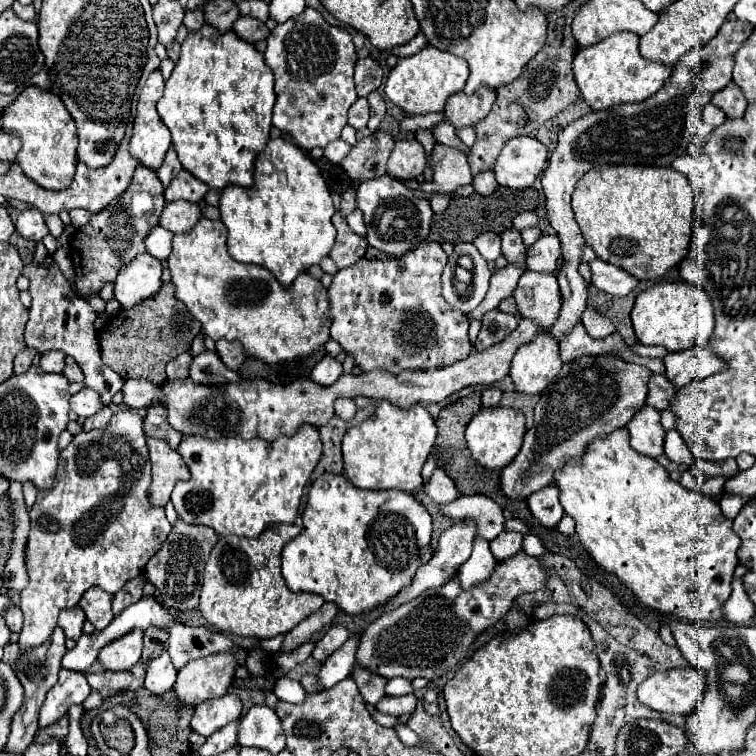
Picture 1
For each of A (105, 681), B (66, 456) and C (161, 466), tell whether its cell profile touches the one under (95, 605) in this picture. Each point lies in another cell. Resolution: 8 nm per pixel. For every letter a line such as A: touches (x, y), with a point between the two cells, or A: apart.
A: apart
B: touches (93, 587)
C: apart

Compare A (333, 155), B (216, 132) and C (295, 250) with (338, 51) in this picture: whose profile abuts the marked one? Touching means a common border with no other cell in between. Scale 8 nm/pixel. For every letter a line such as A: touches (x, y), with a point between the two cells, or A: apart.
A: touches (332, 141)
B: touches (273, 87)
C: touches (300, 146)

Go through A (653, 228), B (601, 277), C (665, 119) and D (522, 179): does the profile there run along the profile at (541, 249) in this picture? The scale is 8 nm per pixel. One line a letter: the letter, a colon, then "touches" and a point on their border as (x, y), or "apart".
A: apart
B: apart
C: touches (559, 244)
D: apart

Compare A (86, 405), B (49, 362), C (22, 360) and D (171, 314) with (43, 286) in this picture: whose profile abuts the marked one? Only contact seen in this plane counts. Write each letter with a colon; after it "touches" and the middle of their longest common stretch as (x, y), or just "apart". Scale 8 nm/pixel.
A: touches (96, 393)
B: touches (55, 350)
C: touches (32, 348)
D: touches (104, 362)

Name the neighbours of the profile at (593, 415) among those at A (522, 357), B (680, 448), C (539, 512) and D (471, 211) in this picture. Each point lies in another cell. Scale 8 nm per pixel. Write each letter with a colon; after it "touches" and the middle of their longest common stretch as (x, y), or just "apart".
A: touches (552, 380)
B: apart
C: touches (539, 489)
D: apart

